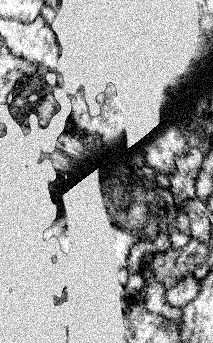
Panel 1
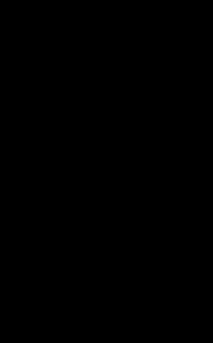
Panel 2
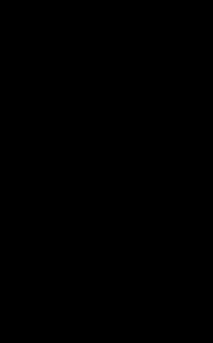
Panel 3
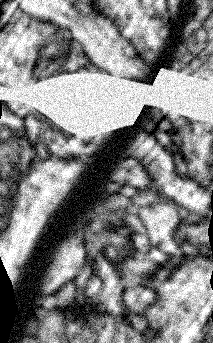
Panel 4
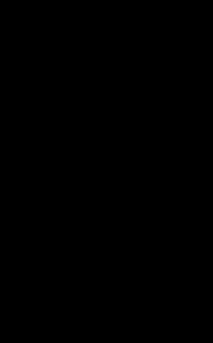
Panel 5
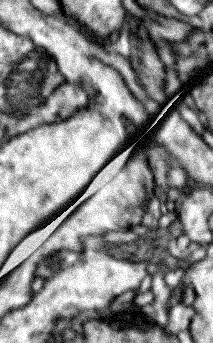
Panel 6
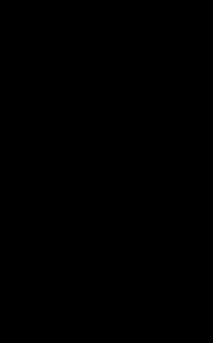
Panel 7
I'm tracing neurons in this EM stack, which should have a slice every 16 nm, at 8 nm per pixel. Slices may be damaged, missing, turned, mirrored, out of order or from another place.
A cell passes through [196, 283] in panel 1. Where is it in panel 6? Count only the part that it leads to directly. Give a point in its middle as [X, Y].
[179, 318]

